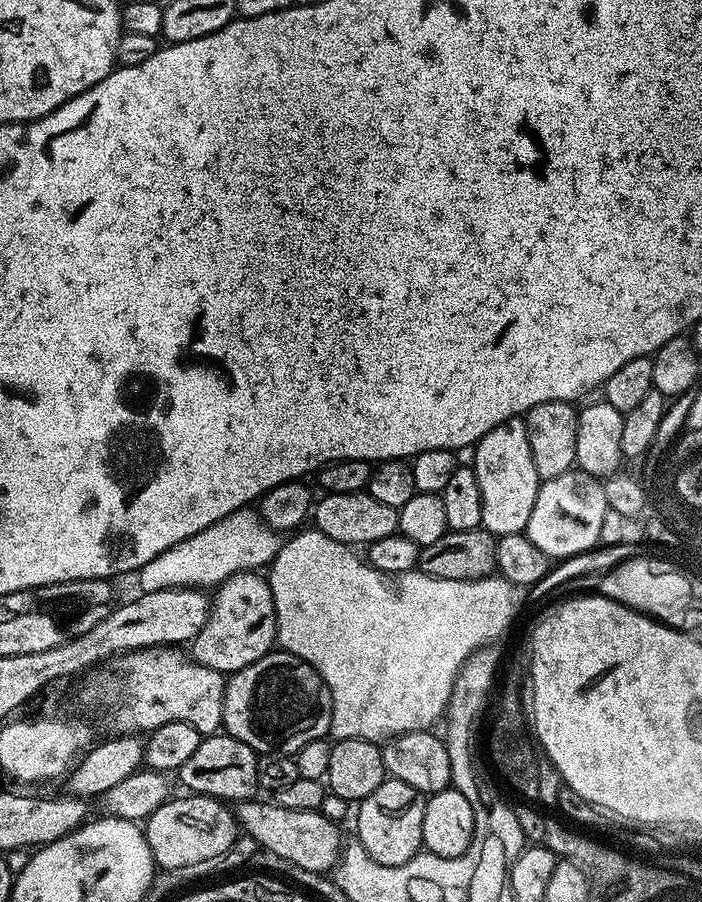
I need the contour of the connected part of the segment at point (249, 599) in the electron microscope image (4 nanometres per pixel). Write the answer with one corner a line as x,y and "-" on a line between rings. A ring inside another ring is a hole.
249,570
241,573
240,578
224,581
219,585
216,602
211,605
208,621
206,624
206,636
208,632
208,648
212,652
224,652
222,656
223,671
231,674
250,666
257,658
271,653
274,648
274,634
272,629
276,626
276,611
272,601
272,591
268,588
267,579
255,571

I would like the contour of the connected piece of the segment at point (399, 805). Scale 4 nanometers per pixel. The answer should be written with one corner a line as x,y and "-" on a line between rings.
391,778
359,801
356,812
356,836
360,839
363,855
382,866
402,866
421,851
420,818
424,812
421,793

